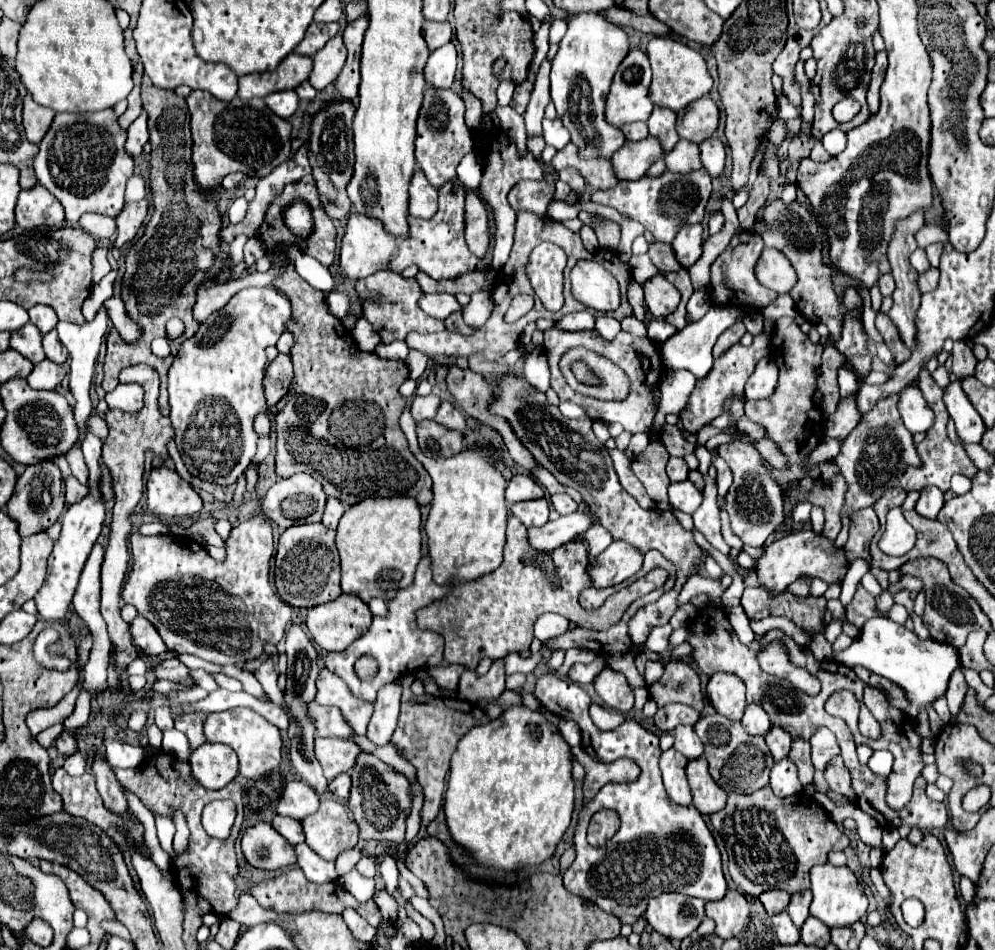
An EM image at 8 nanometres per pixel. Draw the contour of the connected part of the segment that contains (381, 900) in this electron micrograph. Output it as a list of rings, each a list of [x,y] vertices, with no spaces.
[[[378,890],[373,896],[373,900],[380,909],[385,920],[394,922],[398,918],[398,904],[386,893],[385,890]]]

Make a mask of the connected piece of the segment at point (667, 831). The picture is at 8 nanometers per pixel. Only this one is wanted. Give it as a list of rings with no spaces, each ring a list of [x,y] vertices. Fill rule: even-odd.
[[[546,673],[538,679],[534,695],[540,705],[544,705],[552,715],[570,717],[578,723],[582,731],[582,749],[590,757],[602,763],[630,757],[642,769],[638,781],[608,783],[586,807],[582,807],[574,833],[576,859],[564,873],[564,887],[572,895],[600,905],[600,909],[616,915],[622,923],[630,925],[638,921],[640,915],[644,915],[648,901],[652,897],[658,897],[660,893],[678,891],[682,895],[700,897],[704,901],[722,899],[726,895],[726,879],[722,873],[720,851],[698,809],[676,805],[668,797],[658,769],[658,757],[662,753],[658,737],[646,731],[634,719],[626,719],[620,727],[612,731],[600,731],[588,715],[590,697],[586,695],[586,691],[572,681],[558,679],[554,673]],[[602,807],[618,811],[622,825],[614,839],[606,843],[606,847],[596,849],[588,845],[586,829],[590,817]]]

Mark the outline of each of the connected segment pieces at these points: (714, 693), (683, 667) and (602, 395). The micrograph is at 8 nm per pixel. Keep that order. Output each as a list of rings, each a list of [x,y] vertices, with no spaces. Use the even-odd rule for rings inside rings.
[[[714,673],[714,677],[710,677],[708,681],[706,693],[712,707],[720,715],[728,717],[730,721],[742,719],[746,709],[746,699],[740,677],[734,677],[732,673]]]
[[[670,659],[666,663],[664,675],[648,687],[648,693],[658,703],[658,707],[670,703],[690,705],[696,711],[702,711],[704,707],[700,691],[700,675],[688,661]]]
[[[572,349],[570,353],[566,353],[560,369],[562,369],[562,375],[566,377],[568,385],[576,393],[590,395],[590,397],[596,397],[596,399],[624,399],[628,395],[630,379],[626,377],[626,373],[620,367],[616,367],[612,361],[608,361],[600,355],[594,355],[588,349]],[[576,361],[587,363],[594,375],[600,379],[600,385],[580,383],[571,371],[571,365]]]

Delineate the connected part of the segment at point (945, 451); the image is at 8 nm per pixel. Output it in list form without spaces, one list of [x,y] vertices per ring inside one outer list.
[[[926,369],[920,373],[918,385],[920,385],[920,391],[924,393],[924,399],[928,401],[928,405],[930,405],[932,411],[936,413],[936,421],[934,421],[932,429],[928,431],[926,439],[918,445],[918,455],[920,455],[920,459],[922,459],[922,465],[920,465],[920,467],[910,467],[910,469],[906,469],[906,473],[904,473],[902,479],[900,479],[900,487],[906,489],[906,491],[922,491],[922,489],[928,487],[928,485],[936,485],[936,487],[940,487],[940,489],[946,493],[946,491],[950,489],[950,479],[952,479],[954,473],[962,473],[962,475],[966,475],[966,477],[974,477],[974,475],[978,473],[978,469],[976,469],[976,465],[972,463],[972,459],[966,455],[964,447],[962,447],[962,445],[954,445],[954,443],[948,439],[948,435],[946,435],[948,411],[946,411],[944,401],[942,401],[944,391],[934,383],[932,375],[930,375]]]

